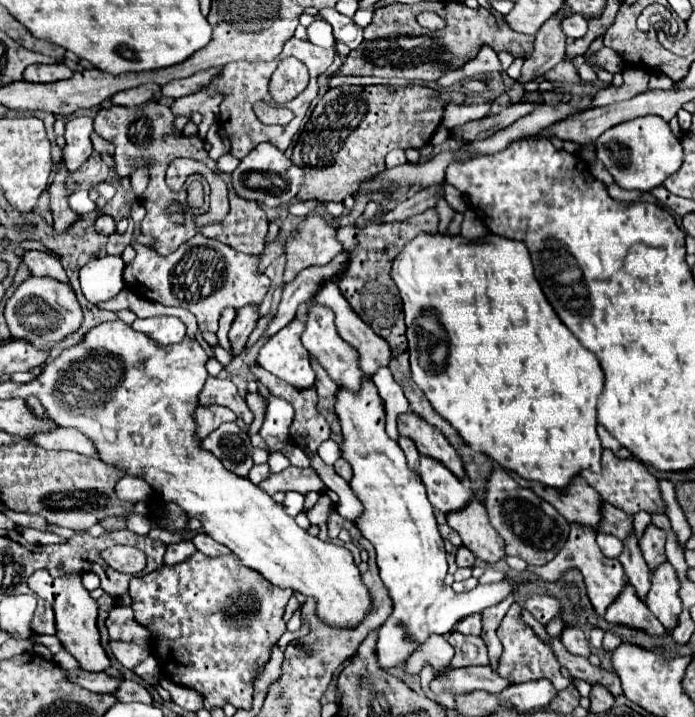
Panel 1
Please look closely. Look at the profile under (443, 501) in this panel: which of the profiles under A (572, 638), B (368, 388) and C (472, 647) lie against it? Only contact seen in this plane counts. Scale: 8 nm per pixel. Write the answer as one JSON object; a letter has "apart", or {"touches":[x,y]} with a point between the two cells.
{"A":"apart","B":{"touches":[425,490]},"C":"apart"}

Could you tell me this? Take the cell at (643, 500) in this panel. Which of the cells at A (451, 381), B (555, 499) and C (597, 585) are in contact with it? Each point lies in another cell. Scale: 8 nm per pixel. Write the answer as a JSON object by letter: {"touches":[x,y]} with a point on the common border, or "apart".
{"A":{"touches":[600,465]},"B":{"touches":[591,486]},"C":"apart"}

